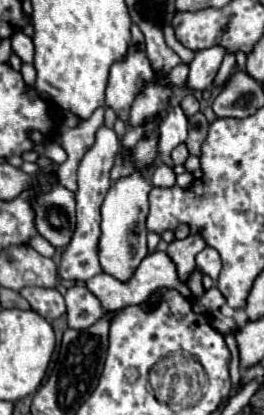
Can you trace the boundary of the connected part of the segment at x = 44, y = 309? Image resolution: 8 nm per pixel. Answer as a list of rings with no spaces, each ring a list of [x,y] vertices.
[[[24,287],[20,295],[30,303],[30,307],[40,313],[44,319],[54,321],[62,313],[66,313],[66,303],[64,297],[58,289],[48,289],[48,287]]]

